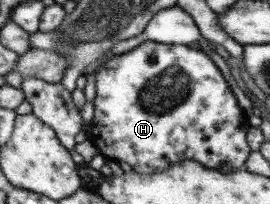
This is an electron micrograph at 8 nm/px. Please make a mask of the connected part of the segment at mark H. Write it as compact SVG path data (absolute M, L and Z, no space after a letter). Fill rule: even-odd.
M146 40L130 51L112 56L96 73L94 119L88 139L105 158L126 162L132 171L156 173L170 163L186 159L198 161L208 169L230 166L244 169L251 149L246 133L248 117L238 107L230 86L214 61L197 46L174 45Z

